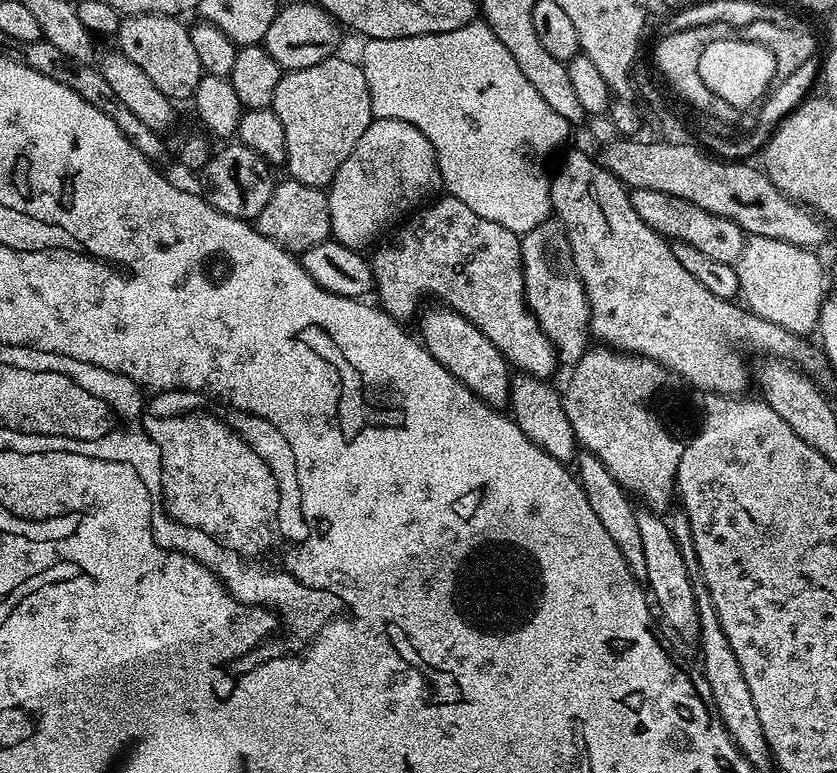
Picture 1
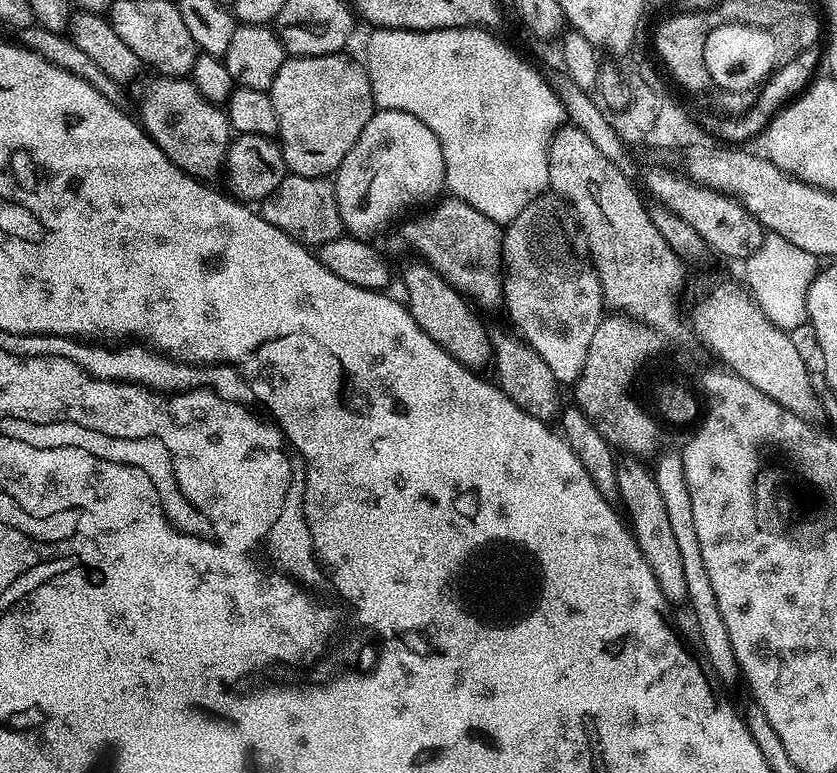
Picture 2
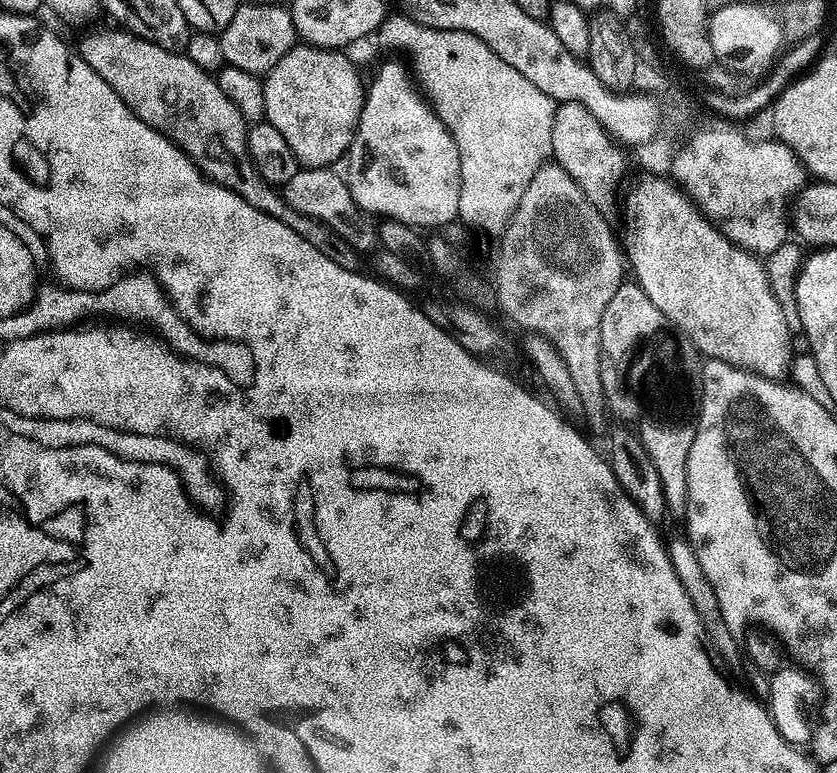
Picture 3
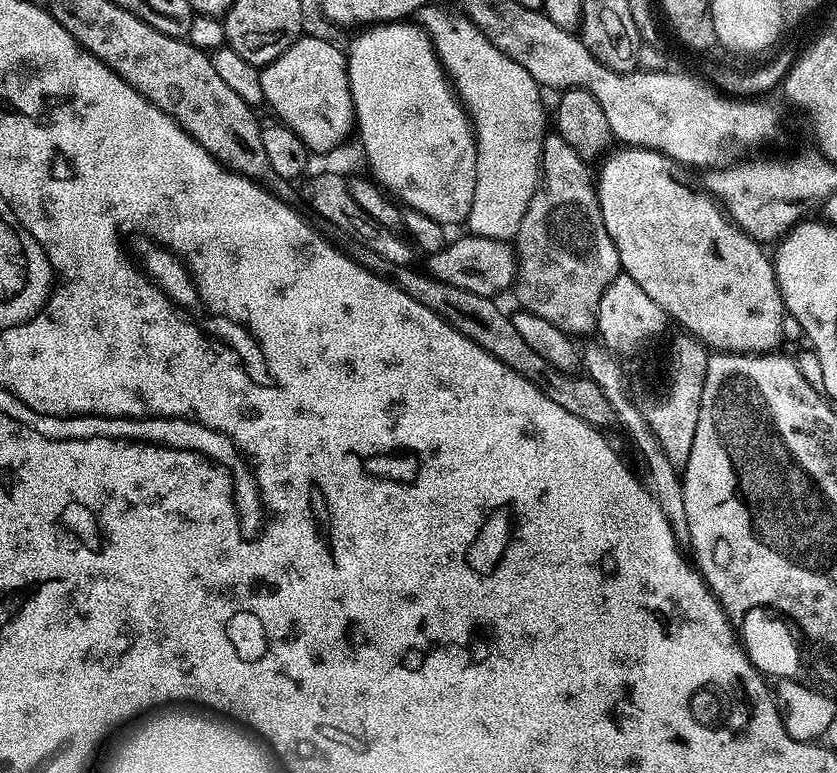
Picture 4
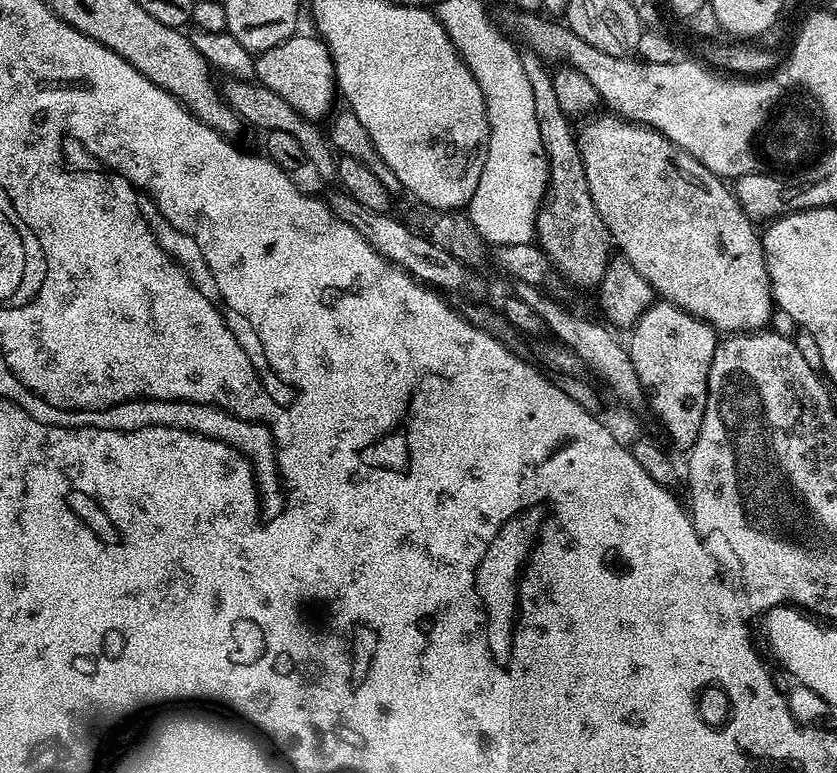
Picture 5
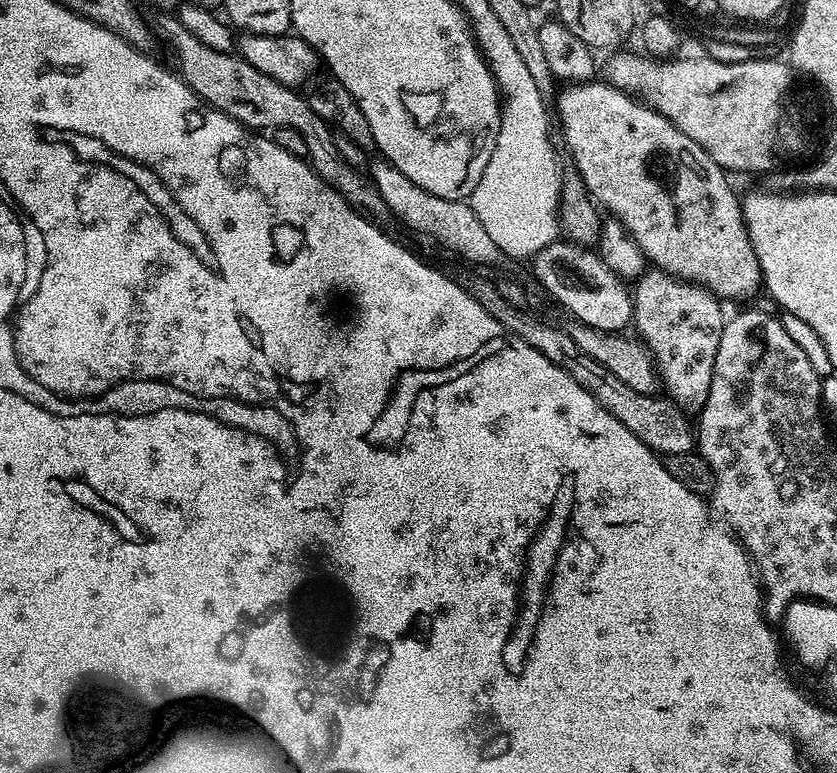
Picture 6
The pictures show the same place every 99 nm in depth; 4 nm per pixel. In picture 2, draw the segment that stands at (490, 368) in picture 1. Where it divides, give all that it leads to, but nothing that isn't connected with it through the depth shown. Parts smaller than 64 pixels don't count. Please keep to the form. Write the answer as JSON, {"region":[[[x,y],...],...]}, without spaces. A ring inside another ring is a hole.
{"region":[[[415,263],[404,268],[404,292],[408,295],[406,307],[414,322],[418,322],[418,326],[422,326],[422,330],[426,330],[426,334],[430,334],[430,338],[434,338],[434,342],[438,342],[455,360],[473,370],[483,369],[483,364],[487,365],[493,359],[485,322],[480,321],[475,310],[468,306],[465,294],[446,282],[431,264]]]}

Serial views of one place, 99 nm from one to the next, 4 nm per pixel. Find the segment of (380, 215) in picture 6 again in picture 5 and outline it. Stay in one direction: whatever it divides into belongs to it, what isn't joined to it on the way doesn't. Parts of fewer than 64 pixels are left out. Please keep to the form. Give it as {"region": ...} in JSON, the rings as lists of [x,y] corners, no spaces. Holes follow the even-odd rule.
{"region":[[[225,79],[222,84],[222,95],[230,107],[236,111],[245,125],[253,124],[256,128],[264,128],[265,133],[274,130],[286,130],[286,134],[294,134],[298,138],[304,151],[304,159],[309,165],[316,167],[316,172],[324,180],[335,181],[337,179],[337,157],[334,155],[334,149],[329,143],[329,138],[322,131],[321,125],[314,120],[308,120],[286,98],[278,98],[274,90],[270,90],[266,85],[256,80],[233,80]]]}

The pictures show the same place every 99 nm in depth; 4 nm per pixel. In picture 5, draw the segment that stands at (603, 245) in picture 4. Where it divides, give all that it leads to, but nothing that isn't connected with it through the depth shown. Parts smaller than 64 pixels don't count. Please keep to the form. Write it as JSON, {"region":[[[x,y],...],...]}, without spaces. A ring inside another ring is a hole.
{"region":[[[521,51],[520,57],[522,70],[534,94],[534,115],[538,117],[538,130],[542,134],[542,146],[548,159],[548,186],[544,189],[544,198],[536,212],[535,243],[548,255],[549,265],[555,271],[557,268],[570,283],[580,288],[595,289],[606,274],[610,259],[608,228],[602,222],[602,214],[598,214],[598,206],[594,206],[594,198],[590,198],[574,124],[562,106],[558,106],[552,72],[544,69],[547,68],[545,61],[534,51]]]}

